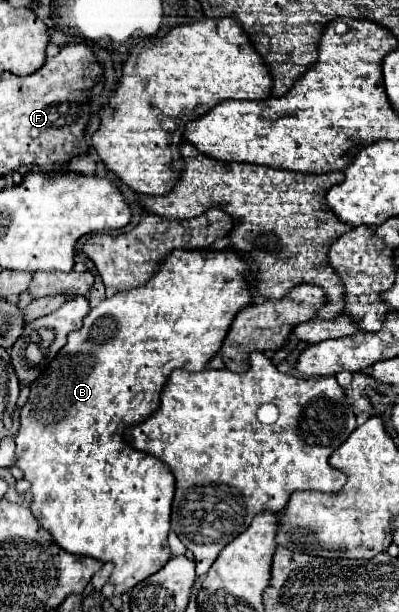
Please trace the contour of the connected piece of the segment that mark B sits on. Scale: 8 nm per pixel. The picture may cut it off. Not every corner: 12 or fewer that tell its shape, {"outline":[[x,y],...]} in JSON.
{"outline":[[170,252],[30,384],[16,466],[126,594],[172,556],[174,476],[122,432],[252,302]]}

